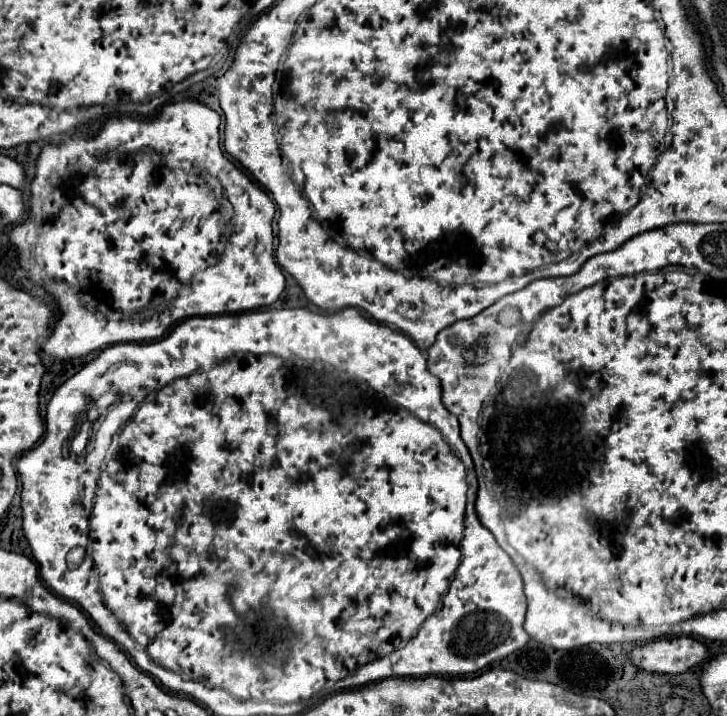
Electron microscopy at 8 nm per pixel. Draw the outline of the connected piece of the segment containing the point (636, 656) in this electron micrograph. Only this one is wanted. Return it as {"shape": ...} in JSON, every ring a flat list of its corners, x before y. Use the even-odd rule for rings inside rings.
{"shape":[[691,637,659,639,631,651,631,661,635,667,657,673,683,673,707,659,707,647]]}

